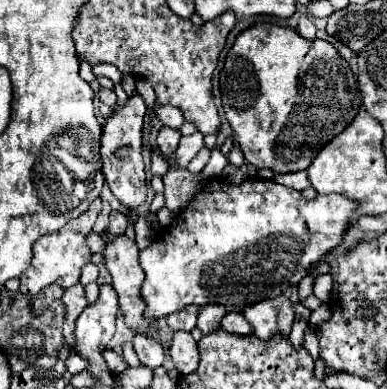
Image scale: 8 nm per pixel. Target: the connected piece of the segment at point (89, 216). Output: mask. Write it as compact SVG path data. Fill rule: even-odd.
M96 198L86 212L82 212L78 218L70 220L66 226L62 226L58 232L46 234L44 238L40 238L40 242L36 242L34 246L34 258L32 258L32 266L30 270L20 278L20 292L22 294L38 294L42 288L50 286L50 284L60 284L62 288L70 288L74 284L78 284L80 280L80 270L82 266L90 260L90 250L84 246L84 238L86 234L92 230L96 216L100 212L100 198Z

